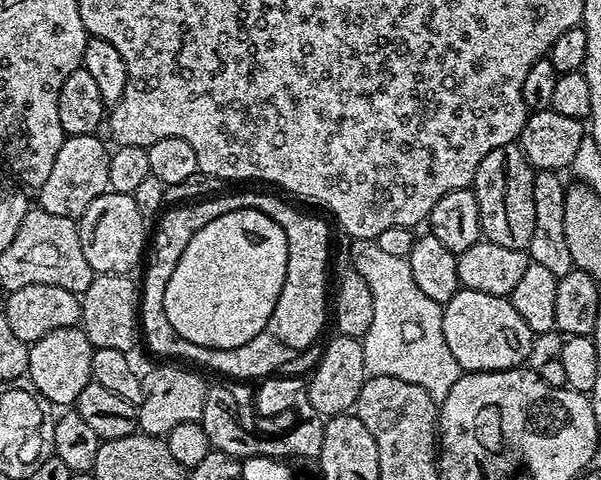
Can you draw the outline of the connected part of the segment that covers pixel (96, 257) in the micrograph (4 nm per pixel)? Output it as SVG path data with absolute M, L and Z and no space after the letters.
M109 189L101 197L97 197L97 201L89 205L89 209L85 209L77 222L81 250L92 271L100 275L125 275L134 272L135 266L140 266L139 258L142 255L144 258L145 248L149 243L149 223L137 210L134 195L122 195Z

